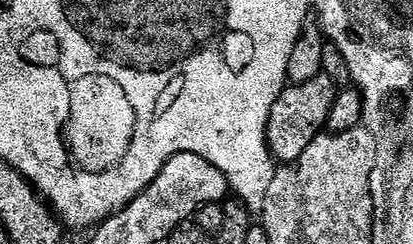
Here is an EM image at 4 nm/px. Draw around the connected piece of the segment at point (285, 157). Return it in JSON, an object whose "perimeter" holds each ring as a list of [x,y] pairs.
{"perimeter":[[[322,72],[315,80],[307,80],[307,84],[298,86],[289,84],[275,100],[269,117],[269,127],[265,135],[269,141],[269,151],[278,163],[288,164],[299,160],[303,152],[329,125],[329,113],[335,104],[339,87]]]}

